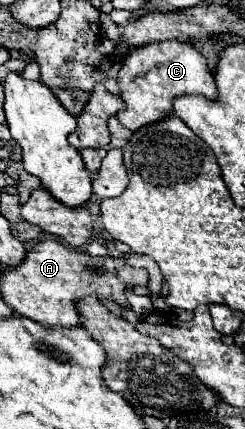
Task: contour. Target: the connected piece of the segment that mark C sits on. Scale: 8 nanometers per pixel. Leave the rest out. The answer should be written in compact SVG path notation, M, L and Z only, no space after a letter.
M180 40L152 42L138 46L128 52L124 64L118 72L120 98L126 102L126 110L118 112L116 118L132 132L168 116L172 112L172 100L182 94L204 94L208 98L216 96L214 76L206 66L206 58L192 46Z

